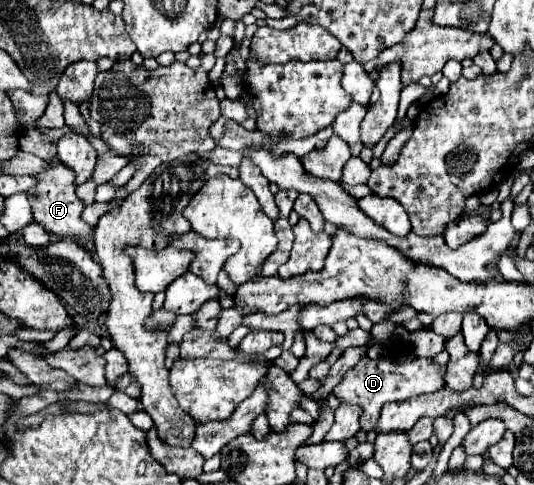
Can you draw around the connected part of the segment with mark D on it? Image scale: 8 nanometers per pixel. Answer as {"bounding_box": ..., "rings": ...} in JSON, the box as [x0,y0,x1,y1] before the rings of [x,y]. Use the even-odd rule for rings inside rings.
{"bounding_box":[333,357,445,431],"rings":[[[363,357],[351,371],[345,373],[343,381],[333,389],[333,393],[341,401],[357,403],[363,409],[361,429],[371,431],[377,425],[381,407],[385,403],[405,401],[405,399],[411,399],[411,397],[417,397],[417,395],[439,391],[445,385],[443,373],[445,373],[445,367],[441,367],[441,365],[437,365],[429,359],[423,359],[423,357],[415,357],[415,359],[405,361],[405,363],[399,363],[393,357],[379,357],[379,359]]]}

